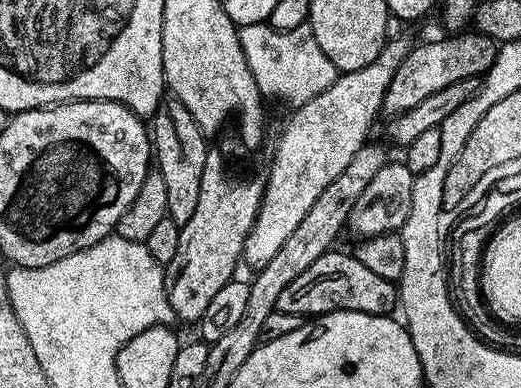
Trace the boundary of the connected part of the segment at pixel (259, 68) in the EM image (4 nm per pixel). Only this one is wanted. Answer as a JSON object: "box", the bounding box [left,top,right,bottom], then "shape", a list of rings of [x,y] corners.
{"box":[239,21,341,108],"shape":[[[310,21],[302,22],[292,30],[274,30],[270,24],[241,26],[239,39],[260,94],[267,100],[276,98],[290,108],[303,106],[321,95],[341,73],[333,60],[321,52],[321,44],[317,44],[317,36],[313,36]]]}

